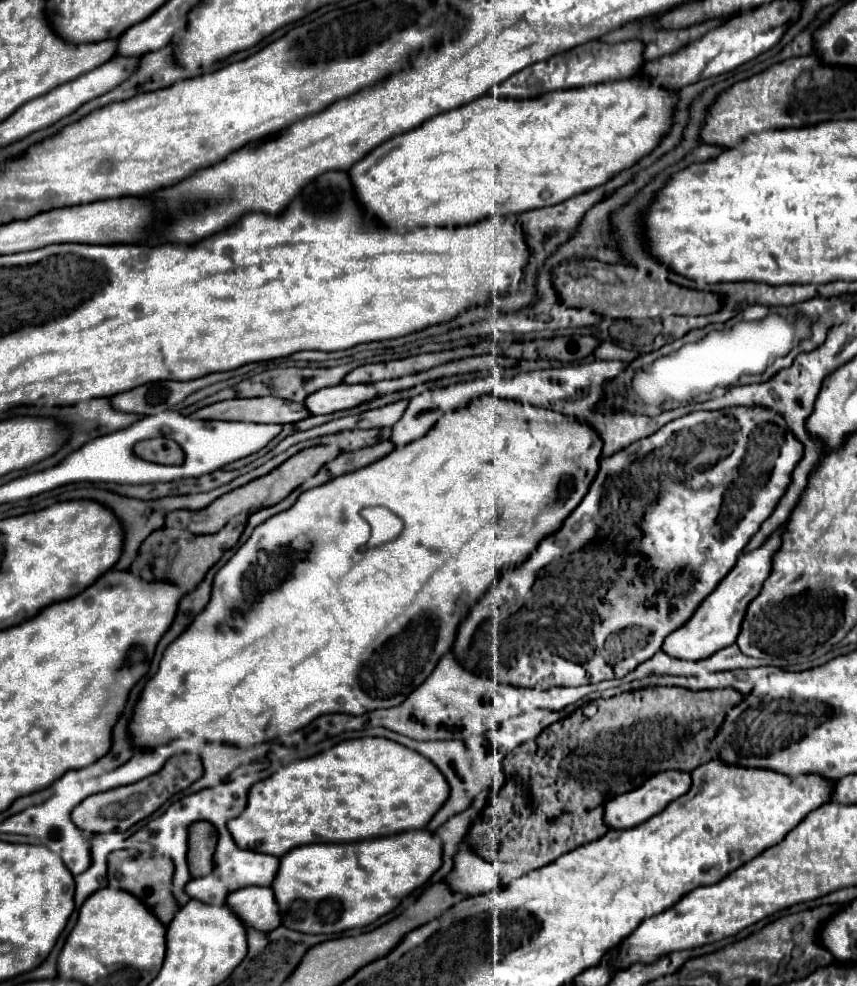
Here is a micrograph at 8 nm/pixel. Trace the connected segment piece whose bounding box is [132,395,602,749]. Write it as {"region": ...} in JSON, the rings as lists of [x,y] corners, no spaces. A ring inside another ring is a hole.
{"region":[[[484,395],[482,399],[472,401],[468,409],[448,413],[448,417],[442,417],[428,435],[406,447],[394,449],[388,457],[384,457],[384,461],[376,461],[376,465],[368,465],[366,469],[358,469],[356,473],[340,475],[338,479],[328,481],[328,485],[304,491],[288,511],[270,517],[254,529],[250,539],[216,573],[210,603],[164,651],[160,669],[146,683],[132,717],[132,735],[136,737],[136,741],[140,741],[140,749],[158,749],[162,745],[168,745],[170,741],[182,739],[188,733],[204,737],[206,741],[256,745],[298,731],[314,717],[326,713],[362,715],[374,709],[400,705],[434,671],[440,657],[452,649],[460,623],[470,613],[470,609],[490,591],[498,575],[504,569],[524,563],[536,551],[538,543],[544,537],[556,533],[562,527],[564,519],[578,507],[592,479],[596,477],[600,449],[602,441],[600,437],[596,437],[596,431],[576,419],[536,407],[524,407],[516,401]],[[376,505],[386,507],[392,513],[400,513],[400,517],[404,517],[404,529],[392,543],[366,549],[362,537],[362,521],[350,521],[350,515],[356,517],[356,513],[360,513],[364,507]]]}

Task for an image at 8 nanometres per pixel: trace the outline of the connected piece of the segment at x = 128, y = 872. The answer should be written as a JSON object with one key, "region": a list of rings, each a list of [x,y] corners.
{"region":[[[128,851],[112,853],[108,857],[108,875],[116,879],[120,889],[138,897],[158,917],[158,921],[162,925],[168,925],[168,921],[172,921],[174,913],[178,911],[176,901],[170,893],[172,873],[174,873],[174,865],[168,857],[142,857],[142,855],[136,855],[136,853],[128,855]]]}

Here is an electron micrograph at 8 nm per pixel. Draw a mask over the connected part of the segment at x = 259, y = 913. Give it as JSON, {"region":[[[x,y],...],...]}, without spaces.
{"region":[[[244,887],[226,897],[226,907],[246,925],[268,933],[280,925],[270,887]]]}

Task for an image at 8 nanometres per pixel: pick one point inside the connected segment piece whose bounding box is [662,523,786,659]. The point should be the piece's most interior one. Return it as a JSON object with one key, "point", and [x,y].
{"point":[716,624]}

